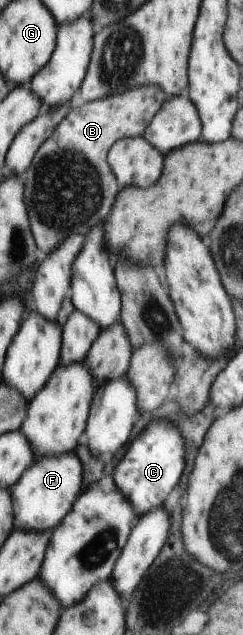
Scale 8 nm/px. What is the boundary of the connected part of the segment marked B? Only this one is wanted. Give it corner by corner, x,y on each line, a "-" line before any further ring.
139,85
139,89
129,89
129,91
123,91
123,93
115,93
115,95
109,95
109,97
103,97
103,99
97,99
87,102
79,102
72,107
65,117
55,126
53,133
45,139
45,141
37,148
37,151
33,154
33,165
29,164
28,169
25,169
25,205
29,205
29,225
33,225
33,237
37,237
37,249
41,249
43,255
53,251
57,248
57,245
73,235
73,233
79,233
79,235
85,235
89,232
89,229
95,227
99,223
104,223
107,219
107,213
109,213
109,207
112,207
112,204
115,203
116,196
119,194
119,183
116,181
112,170
108,165
108,152
111,151
111,147
116,143
117,140
123,138
137,137
137,135
143,136
144,128
148,127
148,124
151,123
151,119
156,115
157,112
163,107
164,101
167,99
165,93
163,93
161,87
157,85

